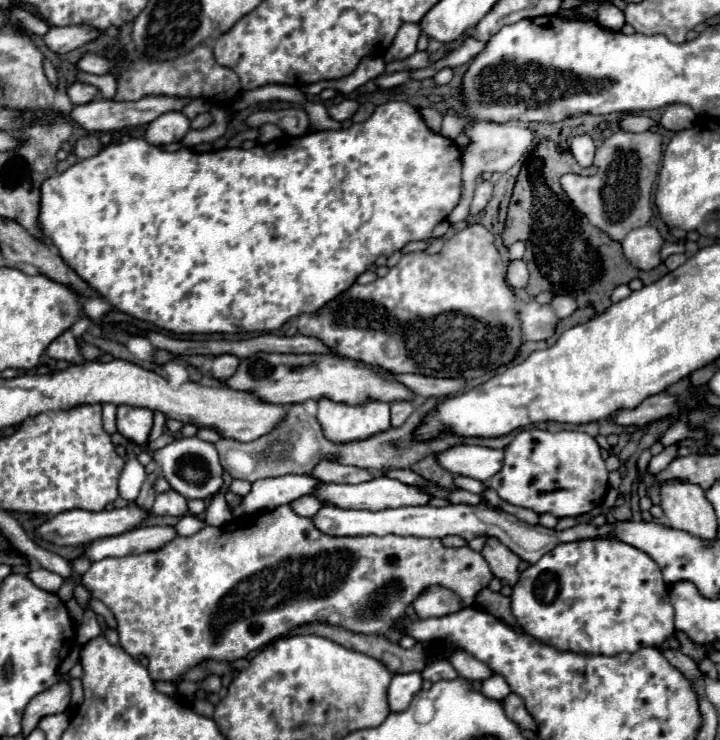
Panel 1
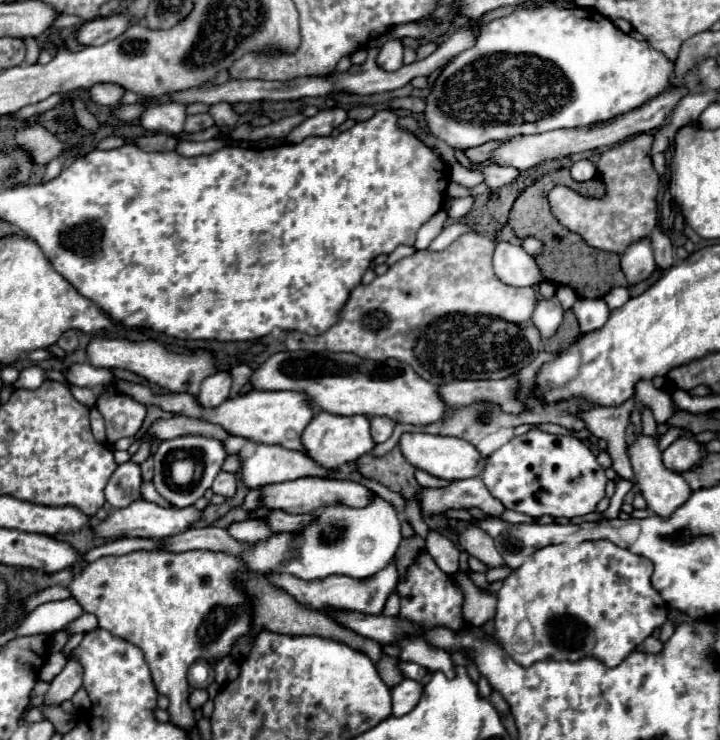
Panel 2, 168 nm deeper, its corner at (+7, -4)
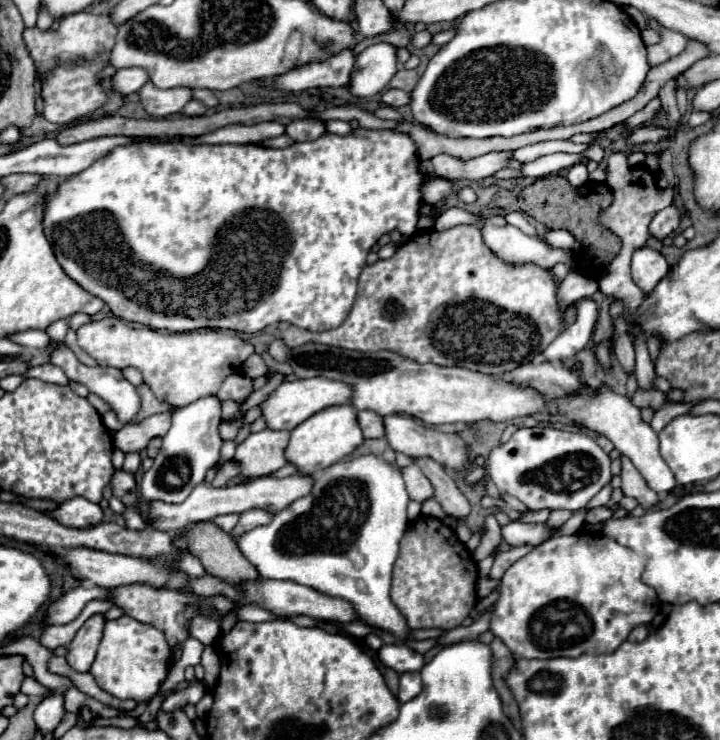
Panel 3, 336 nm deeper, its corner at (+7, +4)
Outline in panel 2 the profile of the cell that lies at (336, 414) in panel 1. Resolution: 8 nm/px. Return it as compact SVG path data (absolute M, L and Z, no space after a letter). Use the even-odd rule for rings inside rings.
M323 410L317 412L317 416L309 422L301 436L301 442L305 454L321 468L339 468L347 462L355 462L357 458L369 454L375 448L367 416L337 416Z

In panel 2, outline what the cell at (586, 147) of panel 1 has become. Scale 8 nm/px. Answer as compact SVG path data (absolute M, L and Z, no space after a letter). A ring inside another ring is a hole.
M579 160L571 166L571 178L577 182L591 180L591 178L595 178L595 174L597 174L597 168L589 160Z

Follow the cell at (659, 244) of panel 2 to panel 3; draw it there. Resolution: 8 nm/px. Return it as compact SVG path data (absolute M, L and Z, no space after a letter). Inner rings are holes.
M669 206L669 208L663 208L661 212L657 212L653 216L653 220L649 224L649 234L663 242L677 228L679 228L679 210L675 206Z

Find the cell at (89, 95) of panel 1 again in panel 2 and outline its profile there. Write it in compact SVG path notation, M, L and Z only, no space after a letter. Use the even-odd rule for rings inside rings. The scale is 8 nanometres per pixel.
M95 84L91 88L91 100L97 104L105 104L105 106L119 106L125 92L127 90L117 84Z

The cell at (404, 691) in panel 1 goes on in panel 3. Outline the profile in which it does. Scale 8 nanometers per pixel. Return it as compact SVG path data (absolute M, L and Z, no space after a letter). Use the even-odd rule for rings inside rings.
M405 672L401 674L401 686L399 686L399 702L409 702L413 696L417 696L421 692L421 676L419 672Z

